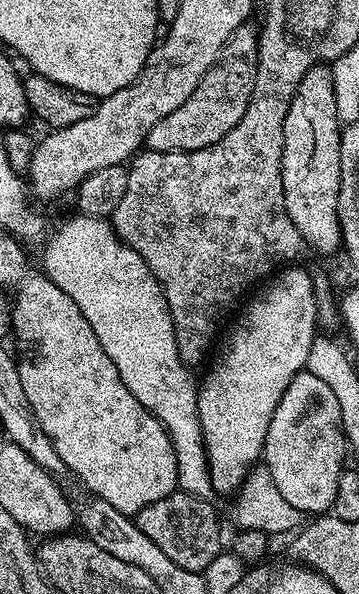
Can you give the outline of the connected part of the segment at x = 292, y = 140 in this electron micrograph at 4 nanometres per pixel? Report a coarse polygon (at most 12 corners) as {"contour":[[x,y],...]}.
{"contour":[[312,67],[283,121],[283,201],[302,240],[342,246],[342,122]]}

